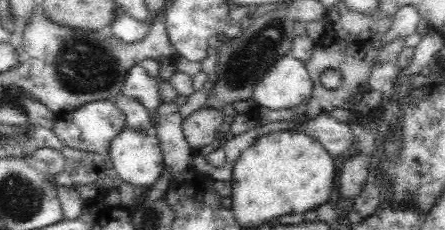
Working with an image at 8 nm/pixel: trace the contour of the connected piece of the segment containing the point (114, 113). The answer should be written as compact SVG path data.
M100 100L81 105L71 113L65 112L59 116L54 125L55 135L70 148L83 149L83 151L93 151L107 161L109 167L113 167L111 156L109 155L109 143L113 137L121 133L125 128L125 115L109 100Z

